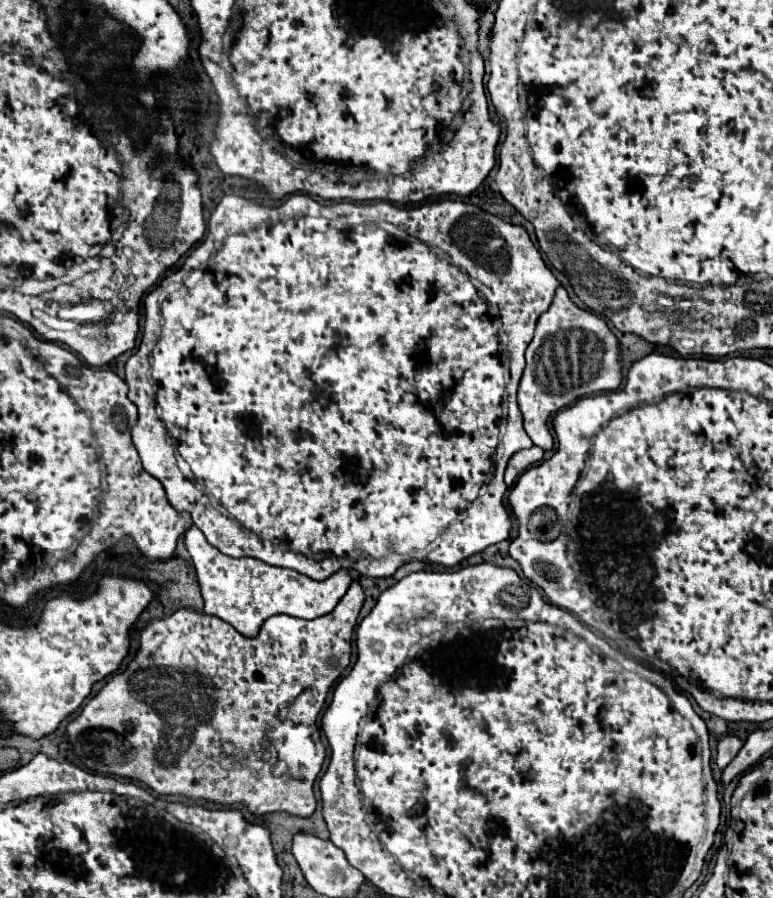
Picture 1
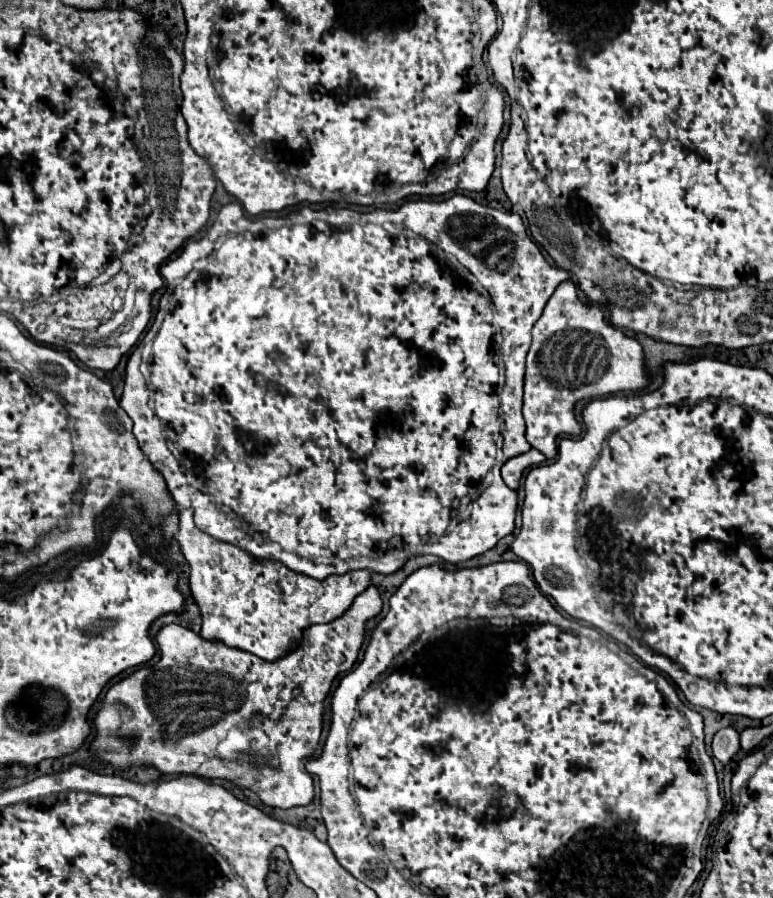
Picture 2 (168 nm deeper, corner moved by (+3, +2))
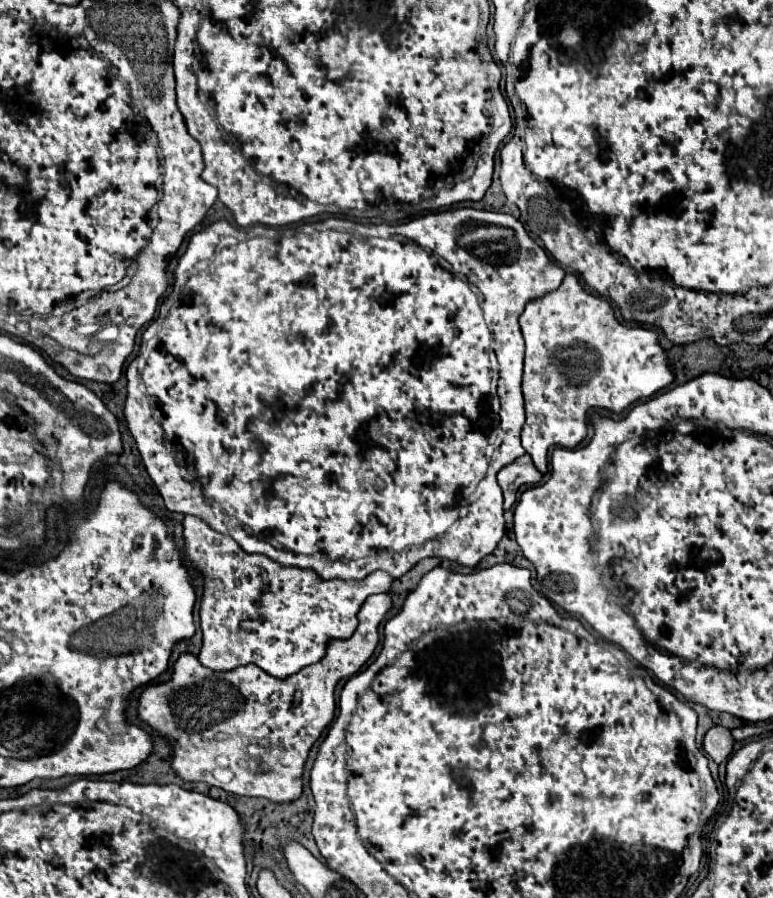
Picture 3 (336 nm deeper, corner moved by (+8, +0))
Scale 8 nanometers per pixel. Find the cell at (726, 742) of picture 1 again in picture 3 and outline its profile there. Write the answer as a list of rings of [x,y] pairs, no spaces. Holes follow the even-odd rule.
[[[713,726],[705,738],[703,738],[703,748],[705,752],[717,762],[721,764],[723,760],[727,760],[733,752],[733,736],[731,736],[731,730],[725,728],[725,726]]]

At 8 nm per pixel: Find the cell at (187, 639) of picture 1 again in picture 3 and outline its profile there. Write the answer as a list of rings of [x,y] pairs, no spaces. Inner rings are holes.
[[[387,594],[369,596],[359,610],[359,626],[351,638],[329,640],[327,652],[317,664],[301,668],[283,680],[267,676],[267,672],[255,664],[239,666],[229,672],[213,672],[205,668],[197,656],[183,652],[173,666],[171,680],[155,682],[143,688],[137,698],[137,716],[171,744],[171,768],[179,778],[187,782],[207,782],[209,786],[219,786],[239,796],[259,796],[271,802],[293,802],[303,794],[301,774],[307,752],[335,716],[335,686],[341,678],[353,676],[369,660],[379,642],[377,628],[389,608],[391,598]]]

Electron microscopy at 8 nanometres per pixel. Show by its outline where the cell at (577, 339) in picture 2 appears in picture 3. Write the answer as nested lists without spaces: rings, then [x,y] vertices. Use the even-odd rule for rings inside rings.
[[[567,274],[563,284],[555,292],[529,302],[519,318],[519,324],[527,346],[523,372],[527,422],[521,432],[521,442],[543,474],[547,472],[547,450],[551,446],[575,448],[587,436],[585,416],[595,406],[609,408],[611,412],[623,412],[629,404],[637,402],[639,398],[649,398],[651,394],[673,382],[673,372],[669,368],[665,352],[657,342],[657,334],[641,326],[625,326],[617,322],[611,304],[605,298],[585,292],[577,276],[573,274]],[[583,340],[591,340],[591,348],[587,348]]]

